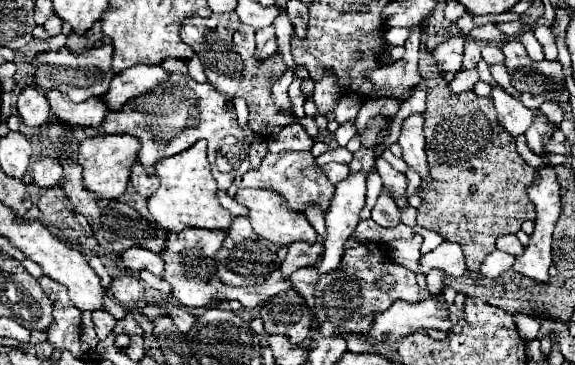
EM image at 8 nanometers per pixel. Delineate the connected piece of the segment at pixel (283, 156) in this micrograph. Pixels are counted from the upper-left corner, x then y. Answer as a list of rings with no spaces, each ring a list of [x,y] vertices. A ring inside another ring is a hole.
[[[310,152],[268,154],[258,170],[248,170],[246,174],[236,176],[234,186],[236,188],[266,188],[266,190],[278,192],[280,196],[284,196],[284,200],[288,200],[288,206],[294,212],[304,212],[308,206],[320,206],[322,214],[326,214],[334,198],[334,184],[330,184],[330,180],[318,168]]]

